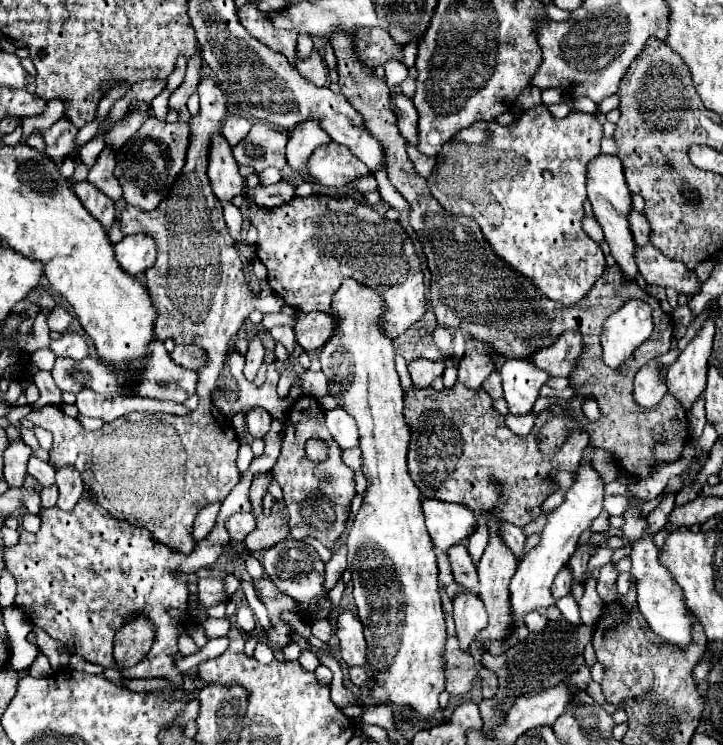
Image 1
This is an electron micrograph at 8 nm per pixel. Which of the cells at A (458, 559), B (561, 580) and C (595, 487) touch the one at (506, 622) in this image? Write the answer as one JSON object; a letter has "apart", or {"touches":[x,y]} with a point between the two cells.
{"A":{"touches":[477,579]},"B":"apart","C":{"touches":[509,595]}}

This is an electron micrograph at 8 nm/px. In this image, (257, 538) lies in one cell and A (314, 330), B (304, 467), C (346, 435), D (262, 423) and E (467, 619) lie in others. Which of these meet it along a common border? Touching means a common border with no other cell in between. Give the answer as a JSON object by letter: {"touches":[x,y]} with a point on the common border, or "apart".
{"A":"apart","B":{"touches":[288,521]},"C":"apart","D":"apart","E":"apart"}

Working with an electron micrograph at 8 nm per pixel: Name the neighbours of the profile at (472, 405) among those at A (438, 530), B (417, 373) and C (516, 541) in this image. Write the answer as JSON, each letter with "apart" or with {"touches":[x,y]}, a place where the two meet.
{"A":{"touches":[451,502]},"B":{"touches":[420,387]},"C":{"touches":[512,523]}}

